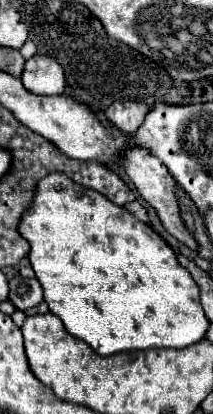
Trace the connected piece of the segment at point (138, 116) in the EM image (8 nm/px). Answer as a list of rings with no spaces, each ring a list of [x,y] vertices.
[[[128,101],[128,103],[112,103],[106,109],[106,119],[118,127],[126,135],[134,135],[136,129],[144,123],[144,117],[148,113],[146,103],[142,101]]]

